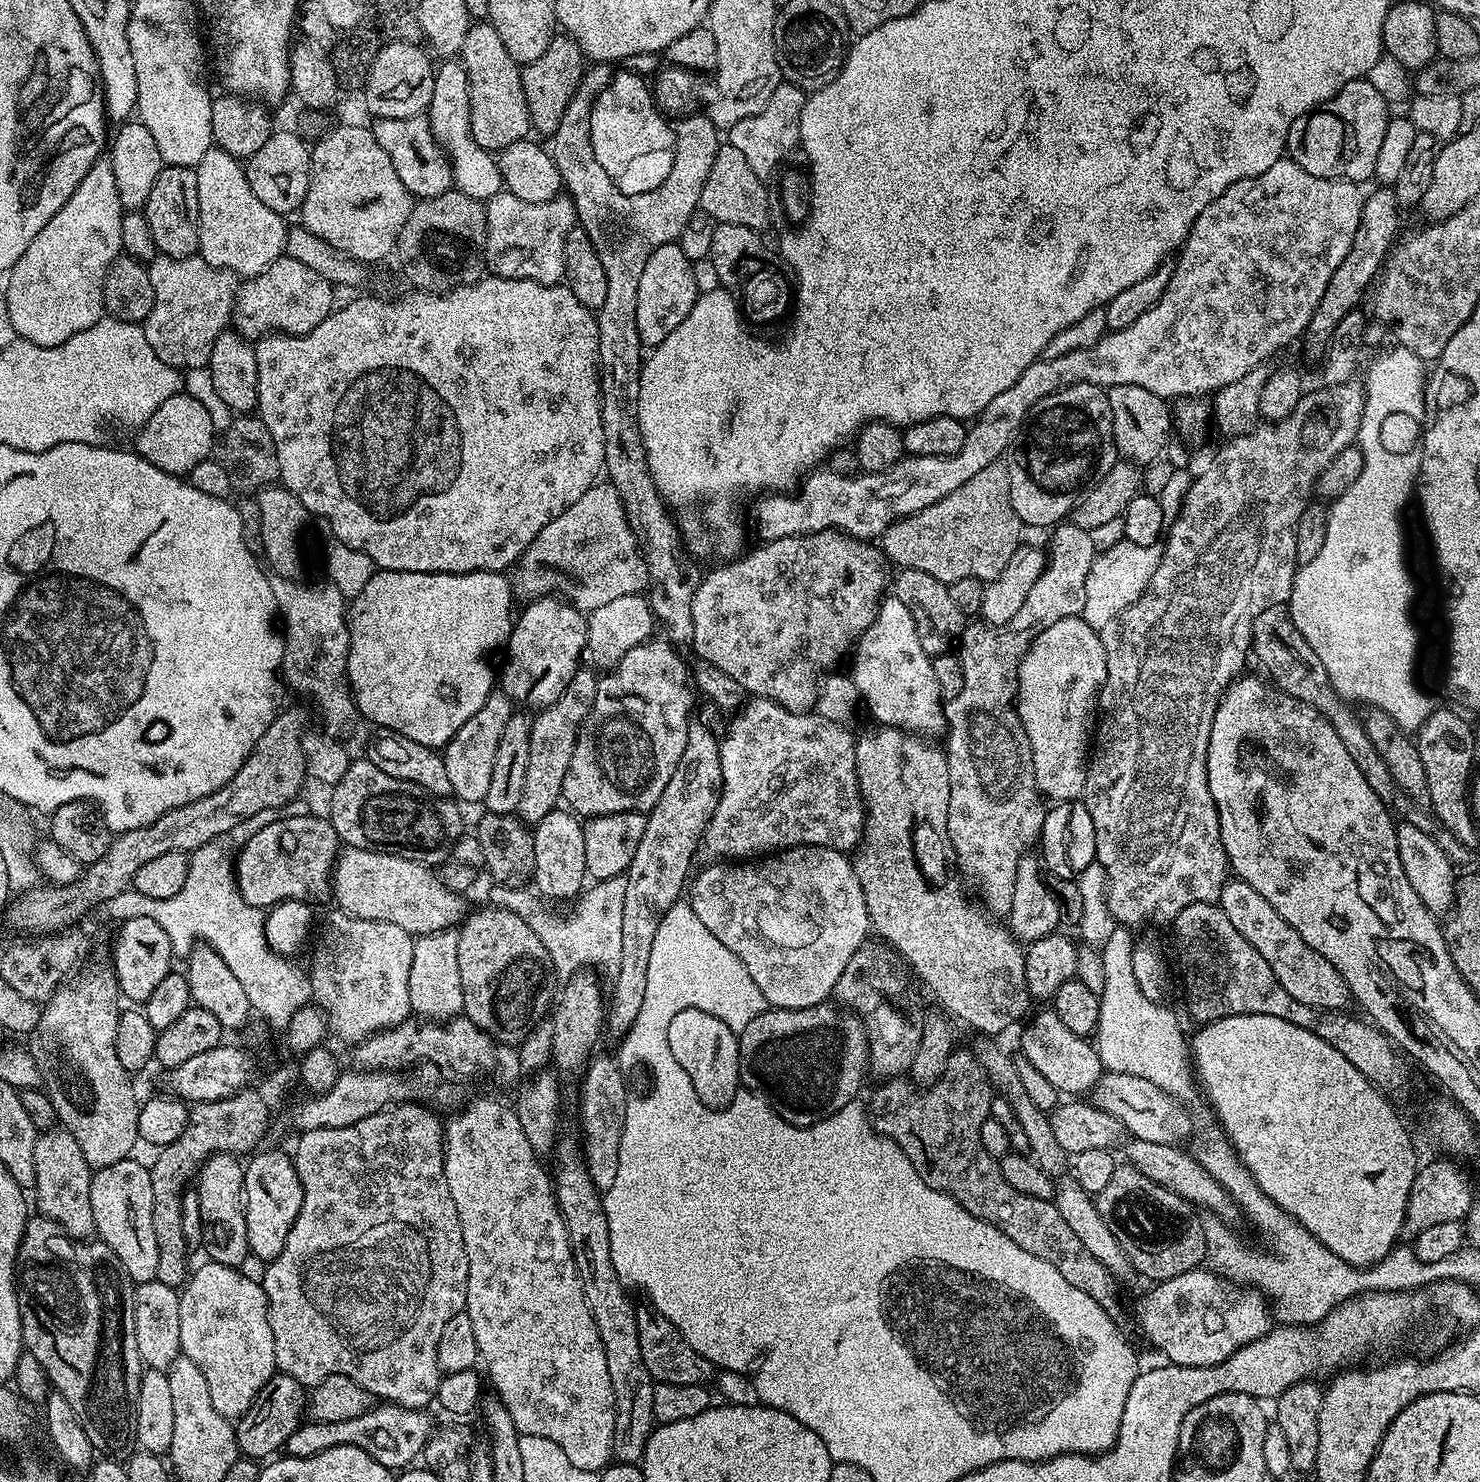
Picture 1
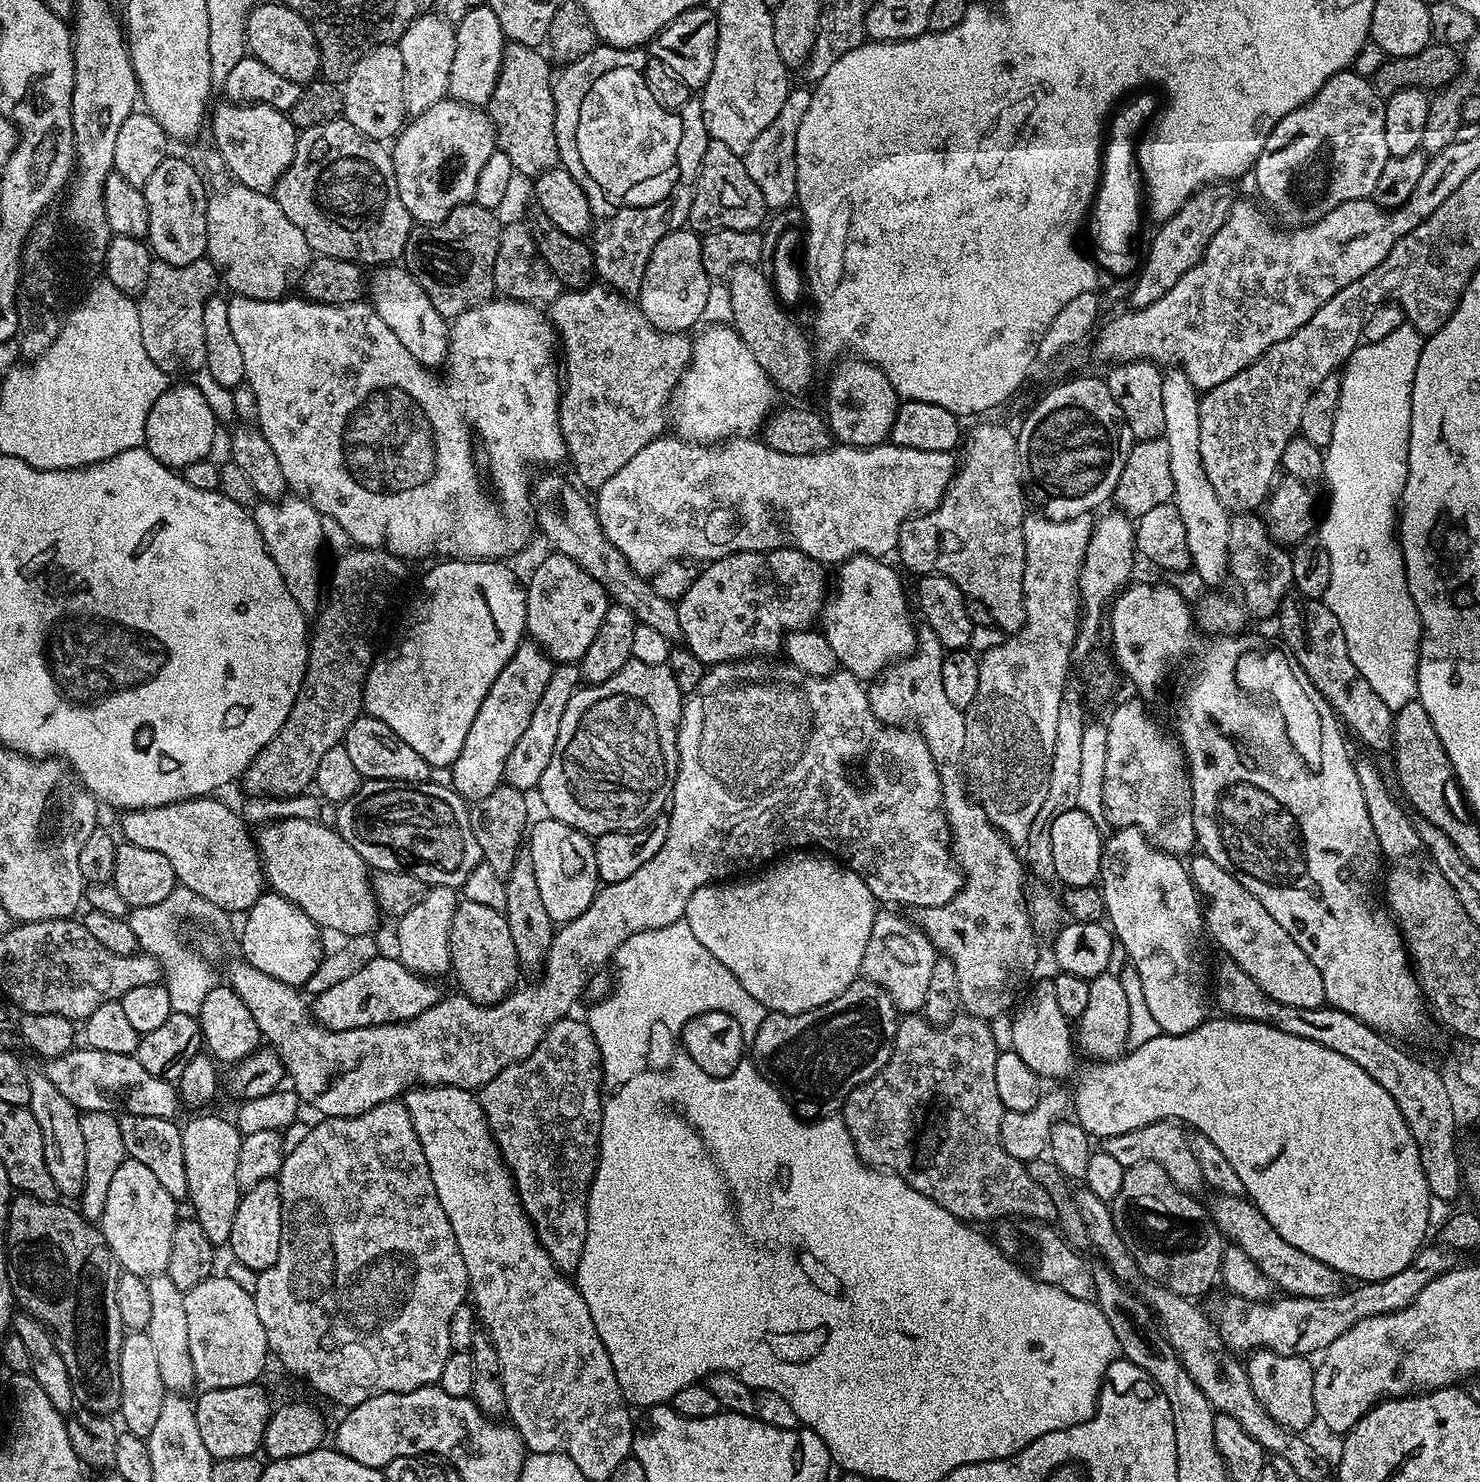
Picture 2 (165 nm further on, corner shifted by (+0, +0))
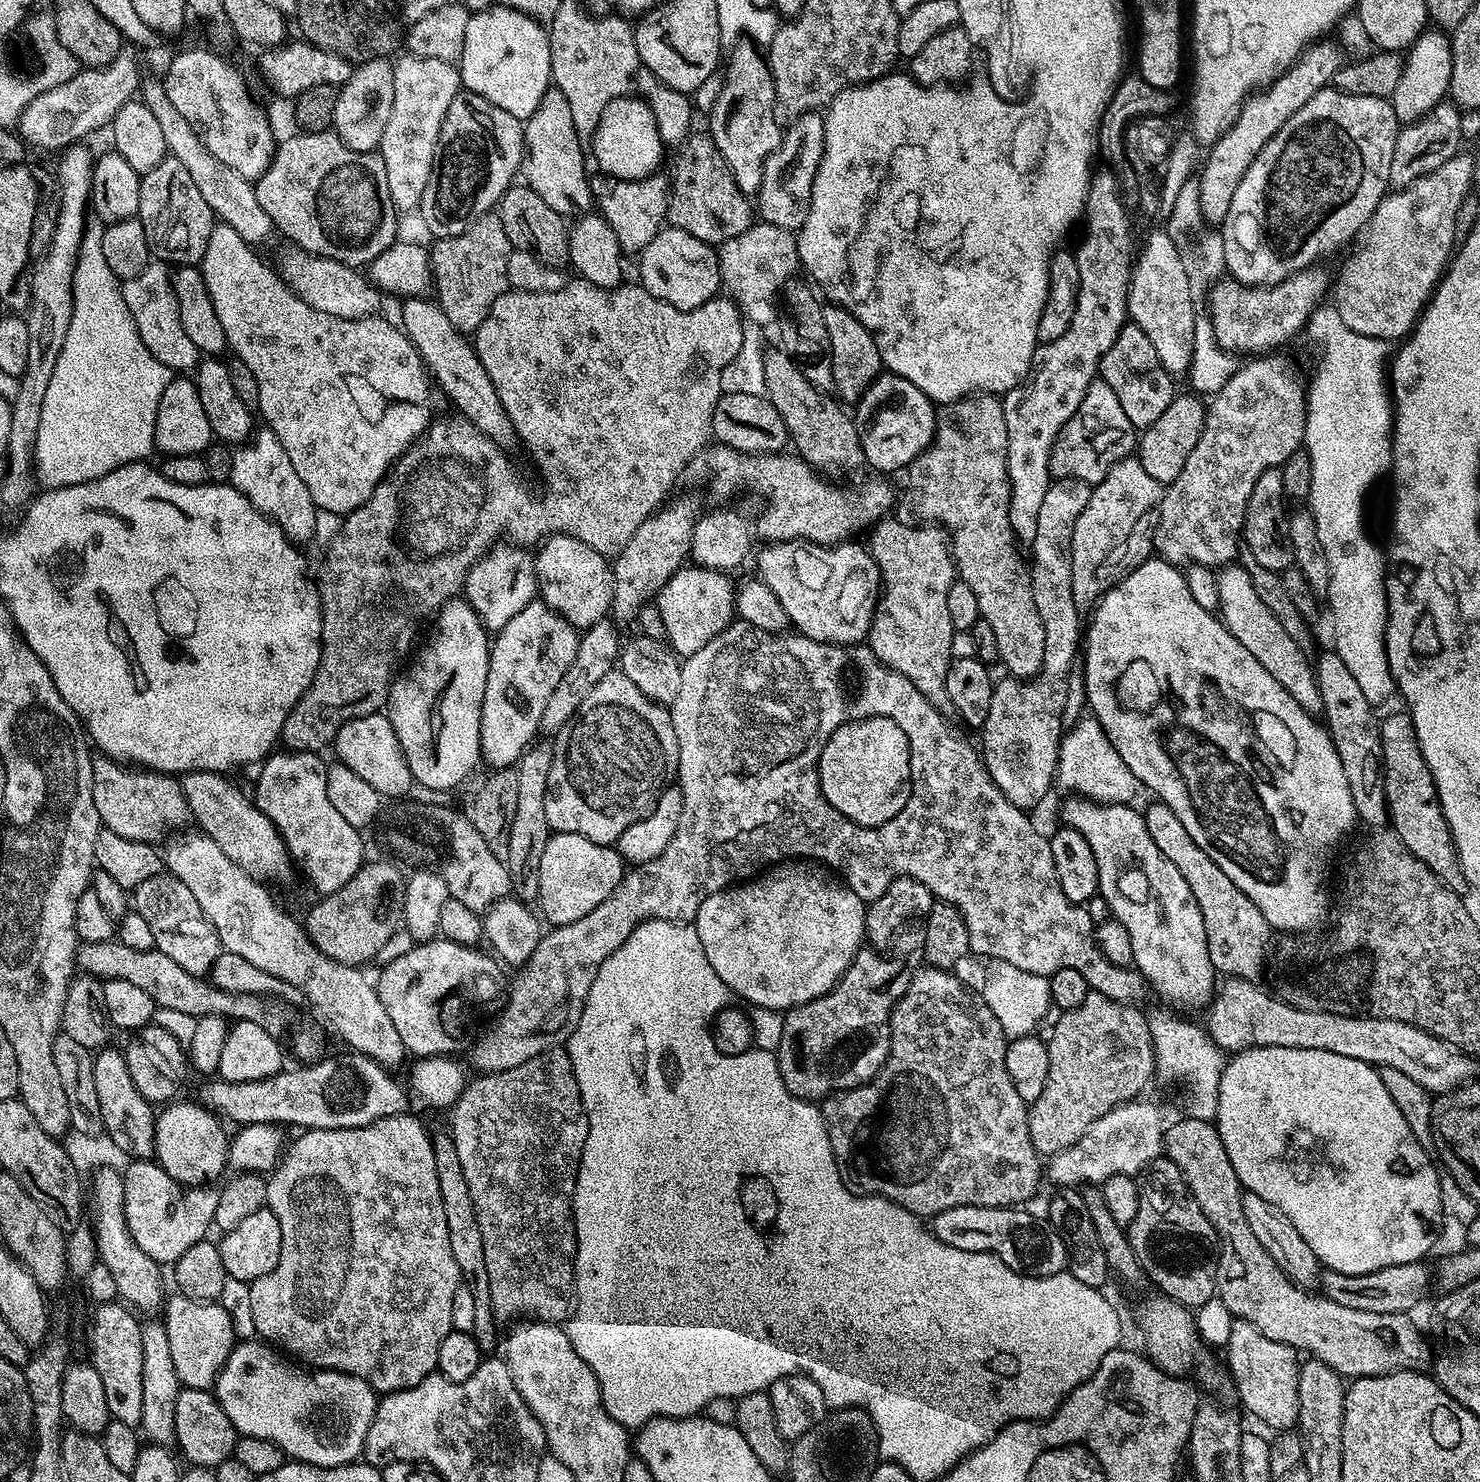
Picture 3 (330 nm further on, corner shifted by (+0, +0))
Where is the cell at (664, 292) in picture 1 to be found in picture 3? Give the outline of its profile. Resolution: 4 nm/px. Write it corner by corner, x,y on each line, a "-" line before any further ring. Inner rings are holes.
671,226
661,227
658,235
639,253
638,260
638,280
642,287
654,294
654,298
670,302
670,306
683,312
715,300
721,291
720,257
717,249
694,238
694,234
686,234
686,230
678,230

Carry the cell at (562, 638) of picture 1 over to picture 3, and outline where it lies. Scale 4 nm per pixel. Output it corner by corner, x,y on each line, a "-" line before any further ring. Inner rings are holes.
553,534
539,545
535,553
536,561
536,586
539,599
550,606
566,622
570,622
572,627
583,630
594,626
599,620
605,619
611,613
612,603
614,602
614,574
609,557
598,554
586,542
582,542
577,536
566,536
563,534

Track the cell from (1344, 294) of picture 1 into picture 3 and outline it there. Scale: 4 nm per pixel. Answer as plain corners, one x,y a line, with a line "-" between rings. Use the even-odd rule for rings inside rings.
1442,102
1434,110
1418,118
1413,124
1403,125
1396,133
1394,142
1394,159
1390,162
1389,189
1408,188
1418,178
1438,170
1442,162
1454,158
1461,151
1460,134
1461,109
1451,102

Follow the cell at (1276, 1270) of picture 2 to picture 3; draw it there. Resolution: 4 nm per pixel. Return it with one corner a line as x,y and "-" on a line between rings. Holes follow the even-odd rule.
1427,1263
1386,1266
1370,1274
1342,1274
1338,1270
1324,1270
1319,1273
1318,1288
1328,1300
1338,1302
1338,1306
1350,1306
1350,1310
1370,1310
1370,1314
1405,1314
1420,1304
1420,1299
1428,1292

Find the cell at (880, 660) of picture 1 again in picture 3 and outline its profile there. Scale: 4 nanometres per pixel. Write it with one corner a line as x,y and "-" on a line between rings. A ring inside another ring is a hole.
782,540
769,543
755,557
760,567
759,579
770,590
774,590
778,602
786,610
789,623
799,635
826,642
827,644
859,644
867,637
872,628
872,619
876,617
876,606
880,603
882,585
880,571
874,562
871,551
857,542
826,545
812,544
809,540

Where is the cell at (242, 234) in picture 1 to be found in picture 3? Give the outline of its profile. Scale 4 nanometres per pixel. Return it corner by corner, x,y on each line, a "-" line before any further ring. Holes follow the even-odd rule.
303,250
291,251
281,258
278,271
285,284
296,291
298,298
302,298
302,302
309,304
314,310
322,310
322,314
347,320
363,320
365,316
374,316
381,311
381,293
363,271
325,256
313,256

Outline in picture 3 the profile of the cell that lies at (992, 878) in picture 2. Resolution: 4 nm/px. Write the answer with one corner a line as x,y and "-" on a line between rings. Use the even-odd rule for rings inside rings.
892,519
879,521
870,532
870,551
880,571
882,591
876,617
872,619
872,628
866,637
866,646
884,667
910,678
910,682
918,686
918,690
944,717
952,718
956,711
950,702
950,694
946,694
946,674
953,662
951,638
954,629
950,622
950,609
946,606
946,594
950,594
950,586
958,579
958,573
952,560
948,533
939,526
911,528

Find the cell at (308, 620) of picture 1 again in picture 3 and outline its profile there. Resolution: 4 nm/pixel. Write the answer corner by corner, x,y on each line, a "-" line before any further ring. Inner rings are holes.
267,426
261,427
259,432
260,429
232,452
229,481
263,516
269,516
289,540
311,541
317,507
310,498
310,490
306,490
306,482
298,478
298,470
294,470
286,450
282,450
282,442
278,442
275,434

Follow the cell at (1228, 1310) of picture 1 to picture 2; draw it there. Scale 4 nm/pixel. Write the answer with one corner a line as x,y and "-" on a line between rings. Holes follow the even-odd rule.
1425,1246
1406,1266
1385,1280
1369,1280
1357,1283
1356,1288
1341,1291
1338,1296
1322,1298
1302,1298
1301,1296
1281,1295
1281,1300
1244,1300
1241,1296
1229,1295
1228,1301
1220,1308
1218,1331
1224,1345
1233,1354
1251,1354
1257,1350
1277,1352
1287,1356
1308,1356
1328,1348
1338,1334
1346,1334
1350,1326
1362,1322
1362,1318
1374,1318
1378,1314
1390,1314
1410,1306
1414,1298
1444,1272
1457,1267
1458,1256
1455,1251
1443,1247

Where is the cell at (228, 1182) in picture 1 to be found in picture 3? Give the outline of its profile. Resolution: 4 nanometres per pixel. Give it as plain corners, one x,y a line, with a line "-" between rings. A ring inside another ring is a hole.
172,1102
157,1115
156,1118
156,1154
155,1163
160,1165
170,1178
174,1178
179,1184
185,1186
212,1186
217,1182
223,1172
228,1168
228,1146
230,1143
229,1133
224,1133
225,1125
221,1117
217,1116
211,1108
203,1103
180,1104

